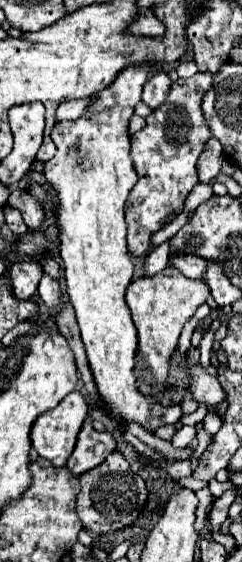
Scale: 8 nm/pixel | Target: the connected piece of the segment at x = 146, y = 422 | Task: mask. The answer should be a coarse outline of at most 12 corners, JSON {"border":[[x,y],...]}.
{"border":[[152,62],[52,130],[66,292],[100,398],[148,432],[136,390],[124,208],[128,124]]}

